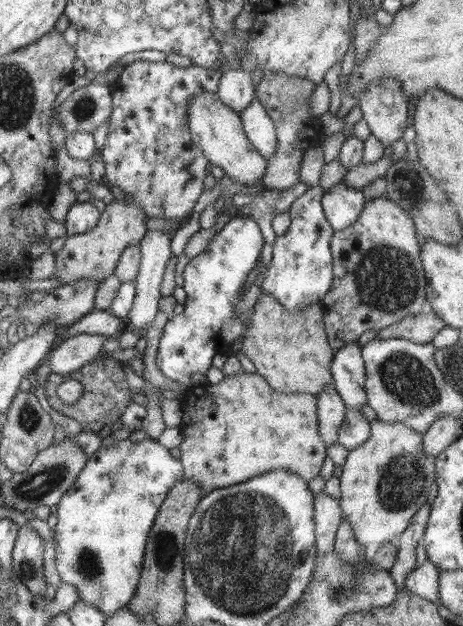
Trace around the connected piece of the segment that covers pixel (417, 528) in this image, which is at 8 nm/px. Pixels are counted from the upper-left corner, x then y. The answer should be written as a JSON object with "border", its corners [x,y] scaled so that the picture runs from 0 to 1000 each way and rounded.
{"border":[[[918,804],[890,826],[881,842],[866,851],[857,863],[857,888],[851,903],[840,909],[840,917],[853,928],[860,941],[870,942],[877,922],[896,909],[898,872],[911,864],[927,832],[931,807]]]}

